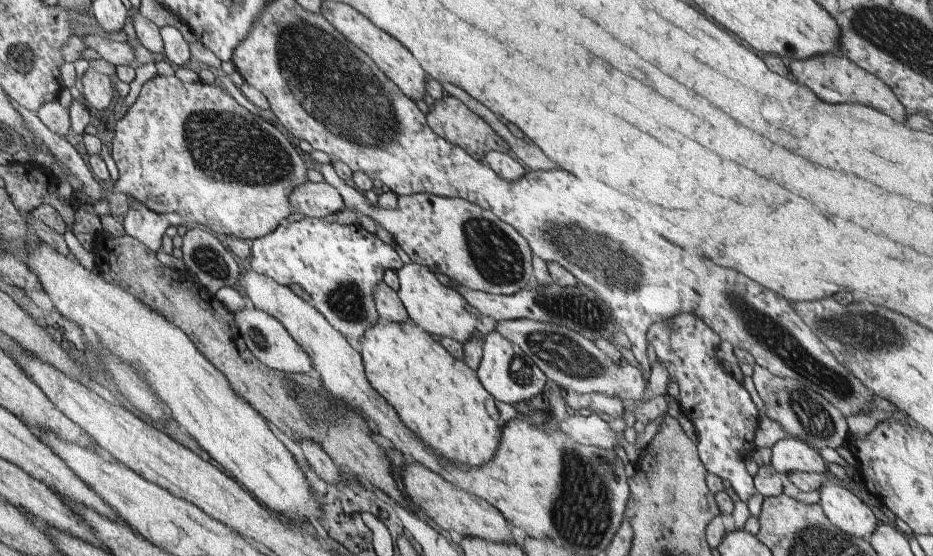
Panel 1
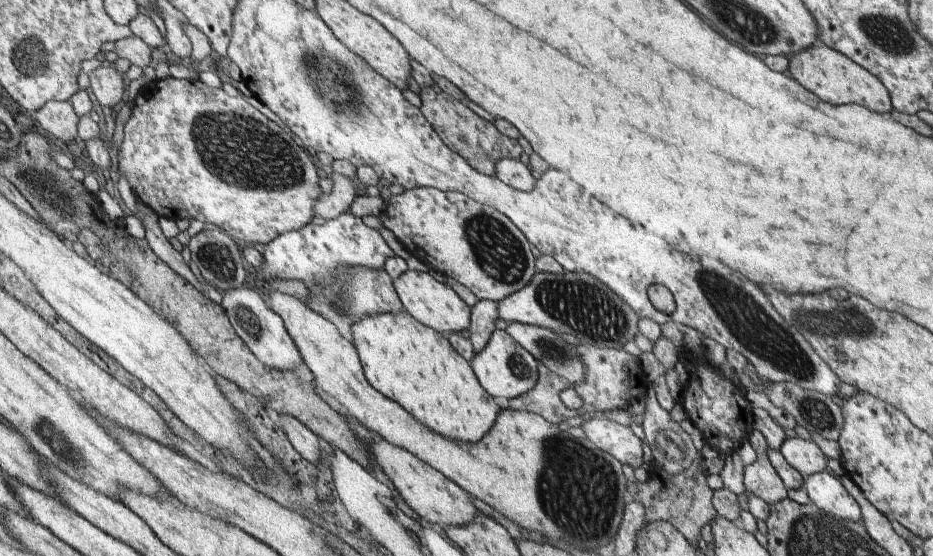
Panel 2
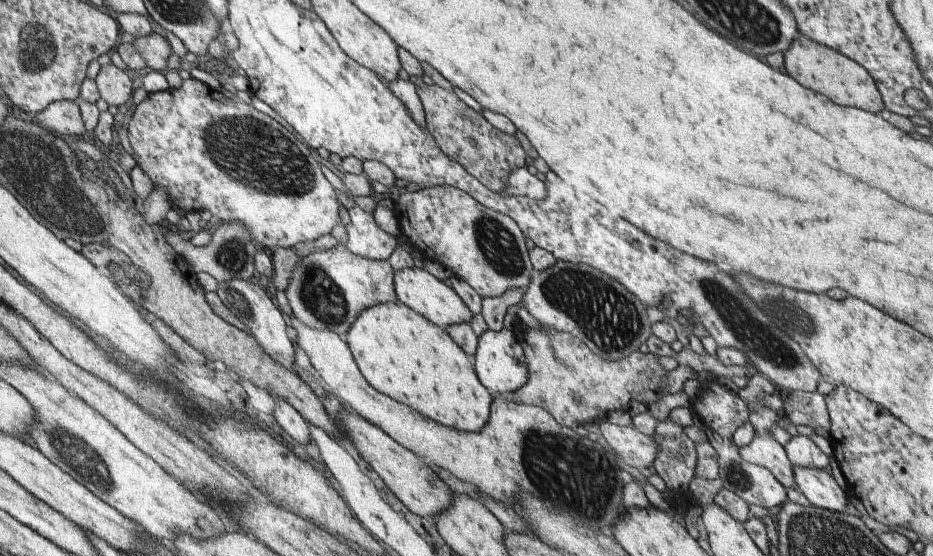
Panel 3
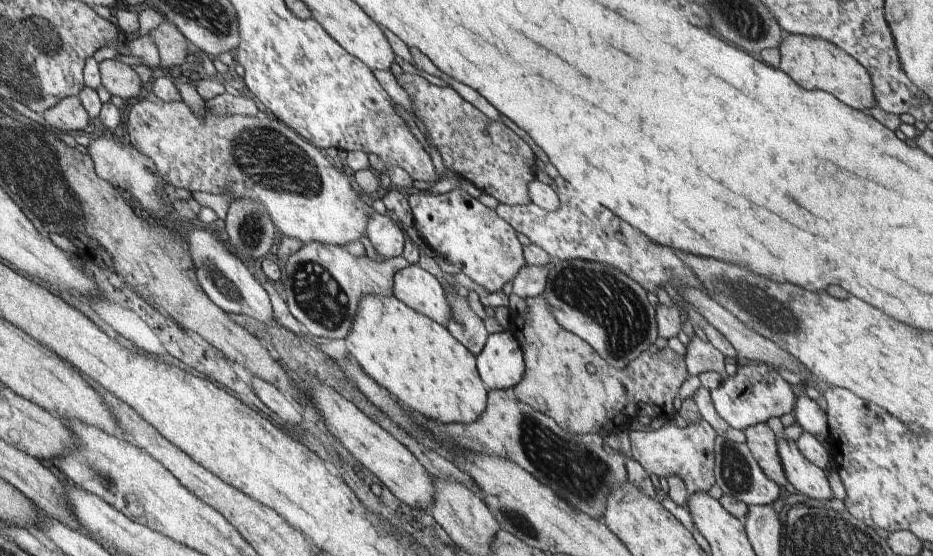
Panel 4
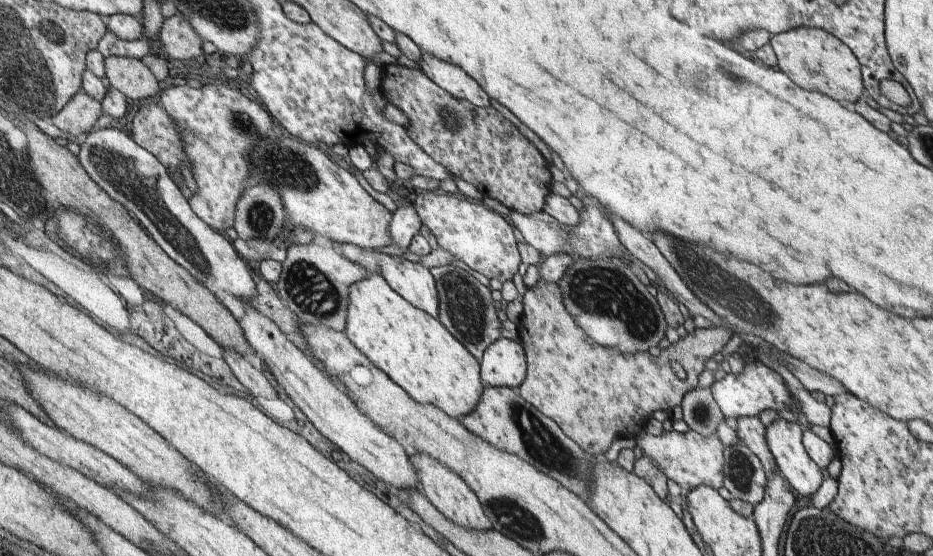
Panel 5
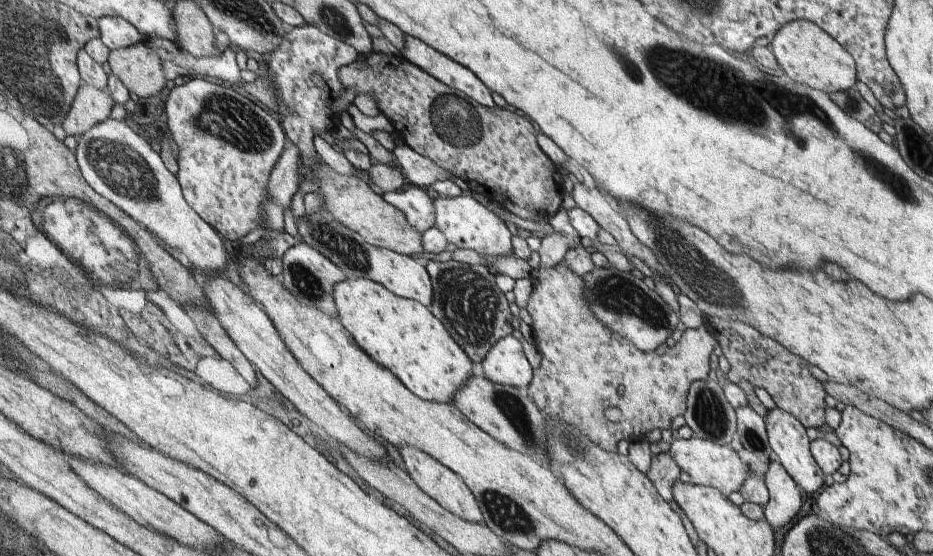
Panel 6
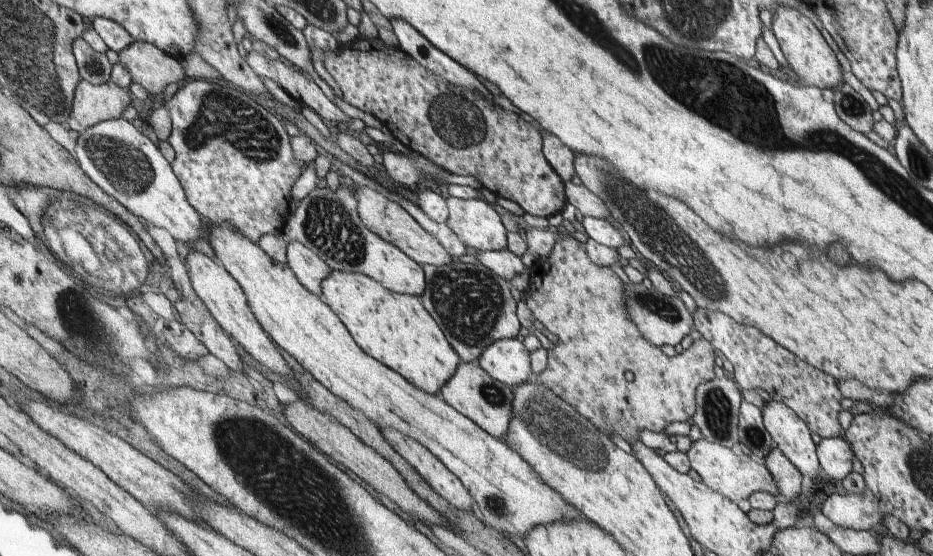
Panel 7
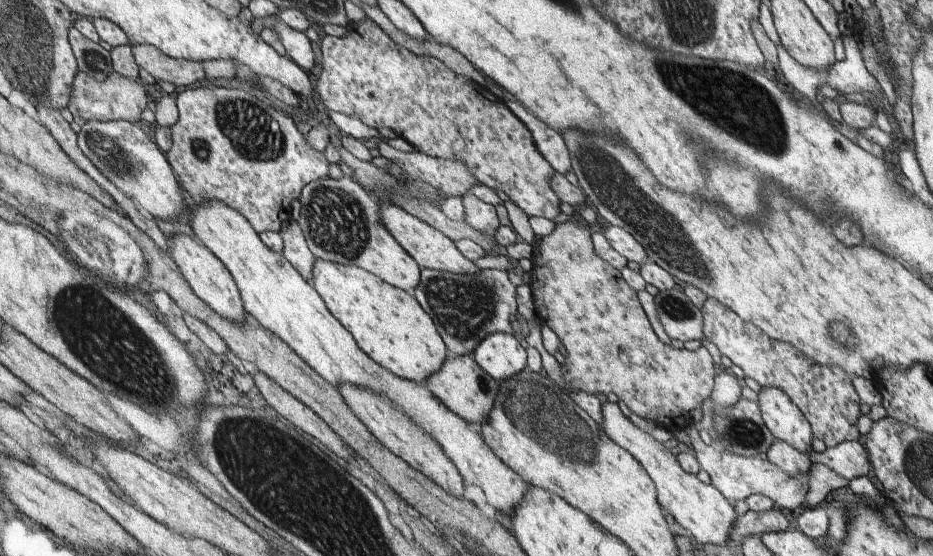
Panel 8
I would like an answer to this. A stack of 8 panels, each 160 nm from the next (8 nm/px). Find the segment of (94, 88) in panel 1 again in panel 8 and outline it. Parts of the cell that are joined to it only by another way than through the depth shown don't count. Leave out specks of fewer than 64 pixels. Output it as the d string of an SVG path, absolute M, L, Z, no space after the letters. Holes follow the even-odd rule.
M149 44L133 45L132 50L139 68L144 68L156 80L172 82L174 86L194 87L206 79L202 62L173 59Z

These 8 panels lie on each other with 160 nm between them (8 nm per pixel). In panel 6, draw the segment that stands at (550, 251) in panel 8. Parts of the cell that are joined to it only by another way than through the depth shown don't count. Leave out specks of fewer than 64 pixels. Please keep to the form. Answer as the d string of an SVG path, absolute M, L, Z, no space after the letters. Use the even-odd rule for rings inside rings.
M562 260L549 267L540 265L531 271L529 279L532 292L526 309L533 320L531 330L537 349L542 355L542 362L537 369L533 369L528 396L544 415L564 419L578 427L588 440L604 450L616 452L620 440L627 440L629 443L643 440L652 430L671 428L672 419L685 414L690 385L694 381L708 379L709 360L717 343L706 327L686 329L675 346L662 356L655 351L644 352L620 334L614 334L595 317L585 297L584 279L566 261ZM608 408L621 410L619 422L612 422L606 416L604 412Z

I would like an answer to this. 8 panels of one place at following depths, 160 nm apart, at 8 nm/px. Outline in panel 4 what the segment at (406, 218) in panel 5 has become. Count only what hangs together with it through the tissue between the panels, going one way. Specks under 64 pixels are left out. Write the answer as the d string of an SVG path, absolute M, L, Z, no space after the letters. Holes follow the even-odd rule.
M375 207L375 212L367 227L366 237L380 256L391 259L404 252L406 233L390 216L384 215L380 208Z

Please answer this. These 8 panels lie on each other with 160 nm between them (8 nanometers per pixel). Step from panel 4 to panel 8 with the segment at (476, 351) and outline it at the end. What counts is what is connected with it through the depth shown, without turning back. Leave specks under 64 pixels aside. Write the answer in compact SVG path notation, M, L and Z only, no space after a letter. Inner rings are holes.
M421 269L420 282L411 293L432 318L449 354L472 356L473 350L489 334L513 334L510 318L518 317L516 287L506 270L482 269L475 275L457 275Z

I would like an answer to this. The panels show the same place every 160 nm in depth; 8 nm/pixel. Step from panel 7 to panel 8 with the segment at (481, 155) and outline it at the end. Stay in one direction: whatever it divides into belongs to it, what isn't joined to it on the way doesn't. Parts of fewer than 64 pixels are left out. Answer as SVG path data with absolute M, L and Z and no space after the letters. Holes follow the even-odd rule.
M369 17L346 26L344 37L322 37L323 61L320 74L314 75L316 97L322 109L348 114L368 128L393 130L400 139L407 140L416 151L431 157L462 161L472 174L494 190L507 194L529 217L542 216L552 220L560 214L561 200L548 184L555 170L535 147L528 127L483 85L454 73L438 58L416 55L397 45L382 28Z

